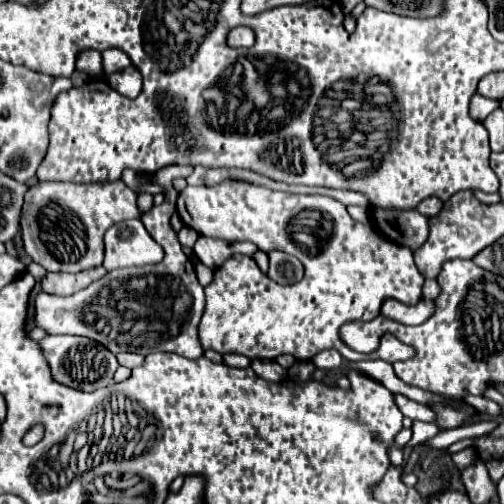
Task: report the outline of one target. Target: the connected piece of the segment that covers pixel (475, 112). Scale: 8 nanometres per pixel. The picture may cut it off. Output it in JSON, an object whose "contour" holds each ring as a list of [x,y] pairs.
{"contour":[[[475,92],[475,94],[473,94],[473,98],[471,98],[469,114],[471,114],[471,118],[473,118],[473,120],[483,122],[483,120],[493,112],[493,110],[497,110],[497,108],[499,108],[499,102],[501,102],[501,100],[497,100],[497,98],[487,98],[487,96],[483,96],[483,94]]]}

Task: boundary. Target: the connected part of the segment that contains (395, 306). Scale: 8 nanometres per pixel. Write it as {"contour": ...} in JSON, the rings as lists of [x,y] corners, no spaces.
{"contour":[[[385,300],[381,306],[381,314],[391,320],[399,320],[403,324],[421,324],[425,318],[431,316],[433,312],[431,308],[433,300],[419,300],[415,306],[407,306],[397,300]]]}

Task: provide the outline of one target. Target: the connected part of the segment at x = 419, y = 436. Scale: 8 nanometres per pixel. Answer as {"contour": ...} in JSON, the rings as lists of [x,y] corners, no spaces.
{"contour":[[[413,421],[411,429],[412,438],[406,446],[402,447],[402,450],[406,447],[414,447],[419,443],[425,442],[440,432],[440,429],[436,424],[421,421]]]}

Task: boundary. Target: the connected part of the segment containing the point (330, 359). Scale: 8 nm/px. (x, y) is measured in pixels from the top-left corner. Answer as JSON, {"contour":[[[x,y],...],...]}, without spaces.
{"contour":[[[323,350],[313,358],[313,364],[321,370],[331,370],[331,368],[339,368],[343,364],[343,358],[337,350]]]}

